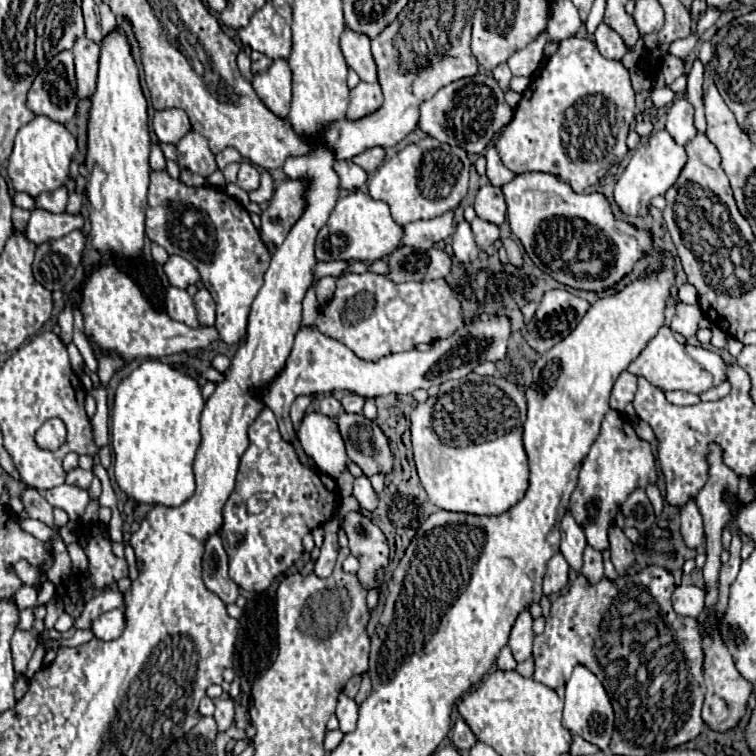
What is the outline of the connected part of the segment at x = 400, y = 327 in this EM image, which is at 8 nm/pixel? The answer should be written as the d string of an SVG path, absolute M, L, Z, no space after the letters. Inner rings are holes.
M349 274L339 278L329 304L319 310L315 328L345 344L359 358L375 362L383 356L413 350L417 344L431 344L451 336L463 326L461 302L445 280L393 284L381 274Z

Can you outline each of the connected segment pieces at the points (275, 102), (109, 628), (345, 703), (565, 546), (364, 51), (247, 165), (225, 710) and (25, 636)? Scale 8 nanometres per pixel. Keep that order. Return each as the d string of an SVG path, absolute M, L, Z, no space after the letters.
M275 60L275 64L265 74L255 74L253 90L261 102L279 118L289 114L291 104L291 70L285 60Z
M109 610L93 622L93 634L101 640L115 640L125 630L125 610Z
M343 690L339 694L335 716L339 718L339 730L341 732L347 734L347 732L353 732L355 730L355 726L357 726L357 704L349 696L345 696Z
M567 512L567 516L561 520L561 554L569 562L569 566L579 572L581 570L581 556L587 548L587 538L581 530L581 526L575 522L575 518Z
M345 30L341 36L341 50L349 68L355 70L363 82L377 82L377 64L371 56L369 42L367 36Z
M241 162L239 176L237 176L237 186L241 186L247 192L259 188L259 170L251 162Z
M239 693L234 699L221 700L221 698L215 698L215 708L217 708L215 710L215 722L217 722L219 732L229 730L234 719L235 704L241 697L242 693Z
M15 630L13 638L11 638L11 652L13 652L13 666L15 666L17 676L25 674L35 646L37 646L37 636L35 634Z

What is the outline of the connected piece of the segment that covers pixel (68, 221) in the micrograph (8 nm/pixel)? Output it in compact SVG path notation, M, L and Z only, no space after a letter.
M33 210L31 218L25 228L25 238L33 244L43 244L45 240L55 240L71 230L83 228L83 216L71 216L67 212L63 214L51 214L45 210Z

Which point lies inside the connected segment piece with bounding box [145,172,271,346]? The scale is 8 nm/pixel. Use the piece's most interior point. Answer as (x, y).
(214, 232)

